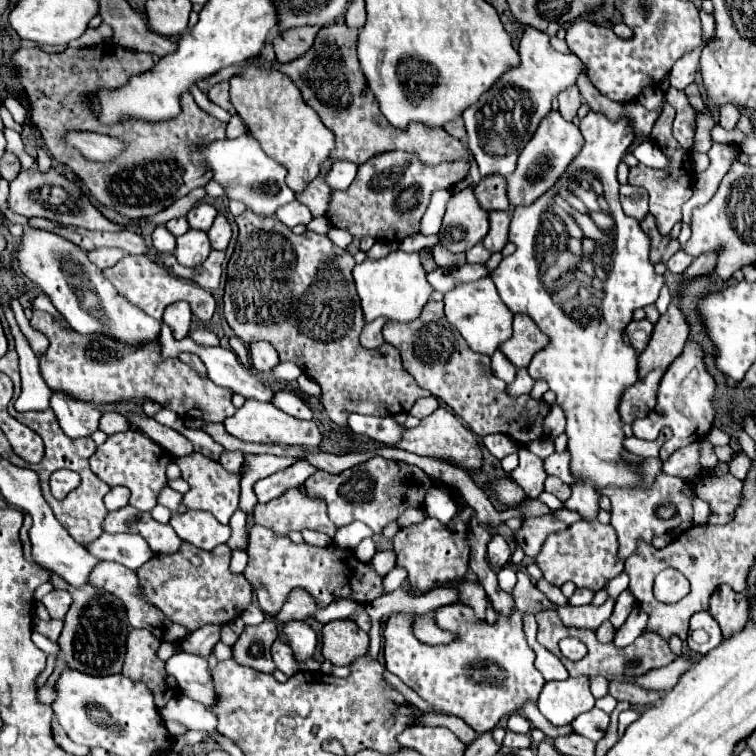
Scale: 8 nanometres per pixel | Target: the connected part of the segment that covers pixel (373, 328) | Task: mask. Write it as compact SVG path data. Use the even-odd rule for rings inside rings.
M377 318L375 322L367 322L361 334L361 344L365 348L379 348L383 344L383 334L381 328L387 322L387 318Z

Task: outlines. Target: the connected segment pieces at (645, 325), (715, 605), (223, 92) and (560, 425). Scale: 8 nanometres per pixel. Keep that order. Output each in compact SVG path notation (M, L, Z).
M645 318L645 320L633 320L629 326L627 326L627 338L631 340L633 348L637 352L645 350L649 338L651 338L651 332L653 332L653 324Z
M721 586L711 596L711 616L719 622L723 636L731 636L747 624L747 596L737 594L729 586Z
M221 82L221 84L213 86L213 88L207 92L207 96L209 96L211 102L215 102L215 104L226 110L230 115L234 115L236 114L236 110L233 104L231 104L229 94L227 94L229 88L229 82Z
M553 404L551 414L545 418L545 438L543 440L553 440L563 430L565 430L565 414L557 404Z

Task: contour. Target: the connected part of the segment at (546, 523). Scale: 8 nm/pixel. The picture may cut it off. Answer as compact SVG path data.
M553 512L545 514L545 516L537 516L537 518L527 518L523 520L523 528L517 534L517 540L521 542L523 550L527 556L535 558L543 546L543 542L547 540L549 534L565 530L567 524L559 522L559 518L553 516Z

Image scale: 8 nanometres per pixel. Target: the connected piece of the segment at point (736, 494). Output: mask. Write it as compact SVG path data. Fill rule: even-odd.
M725 474L721 478L703 478L695 484L695 494L705 498L711 506L709 524L729 524L735 516L735 508L741 500L743 482L735 476Z

